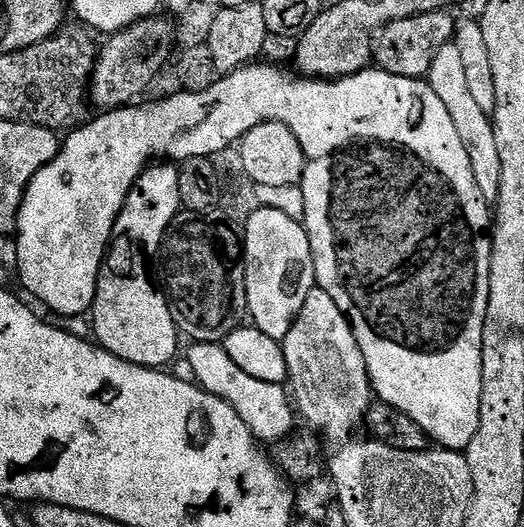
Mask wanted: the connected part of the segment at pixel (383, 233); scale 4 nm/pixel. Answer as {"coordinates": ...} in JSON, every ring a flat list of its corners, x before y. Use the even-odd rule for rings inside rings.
{"coordinates":[[253,62,245,68,221,75,208,90,202,90,201,93,176,90,173,96,166,97,164,101,156,100,153,104,137,103,135,106,113,108,100,114,97,120,89,119,83,126,71,129,63,137,60,153,49,164,42,166,38,174,34,174,16,219,16,268,20,271,21,286,30,295,37,296,46,307,53,308,60,316,76,316,82,313,85,315,96,297,98,274,112,239,114,222,117,221,134,182,145,168,149,167,151,160,183,162,199,156,216,158,219,152,226,151,231,144,233,147,254,126,262,126,266,122,284,124,294,134,294,138,298,138,304,151,304,177,299,182,305,196,302,223,310,238,316,282,319,287,326,290,326,294,330,294,330,298,334,298,338,310,342,310,342,314,348,317,352,333,356,336,358,346,362,350,362,358,366,362,373,393,378,397,379,403,394,406,402,410,402,414,414,418,414,422,422,426,433,445,463,453,470,446,474,434,478,434,482,406,482,334,486,322,486,302,490,302,490,233,494,223,494,212,490,207,490,201,482,198,478,182,474,182,474,170,470,166,470,157,466,155,466,150,462,146,458,129,450,119,445,104,428,85,427,79,402,78,372,66,353,76,344,76,340,80,318,80,305,78,291,71,288,73,284,68,275,68,272,64,264,63]]}

